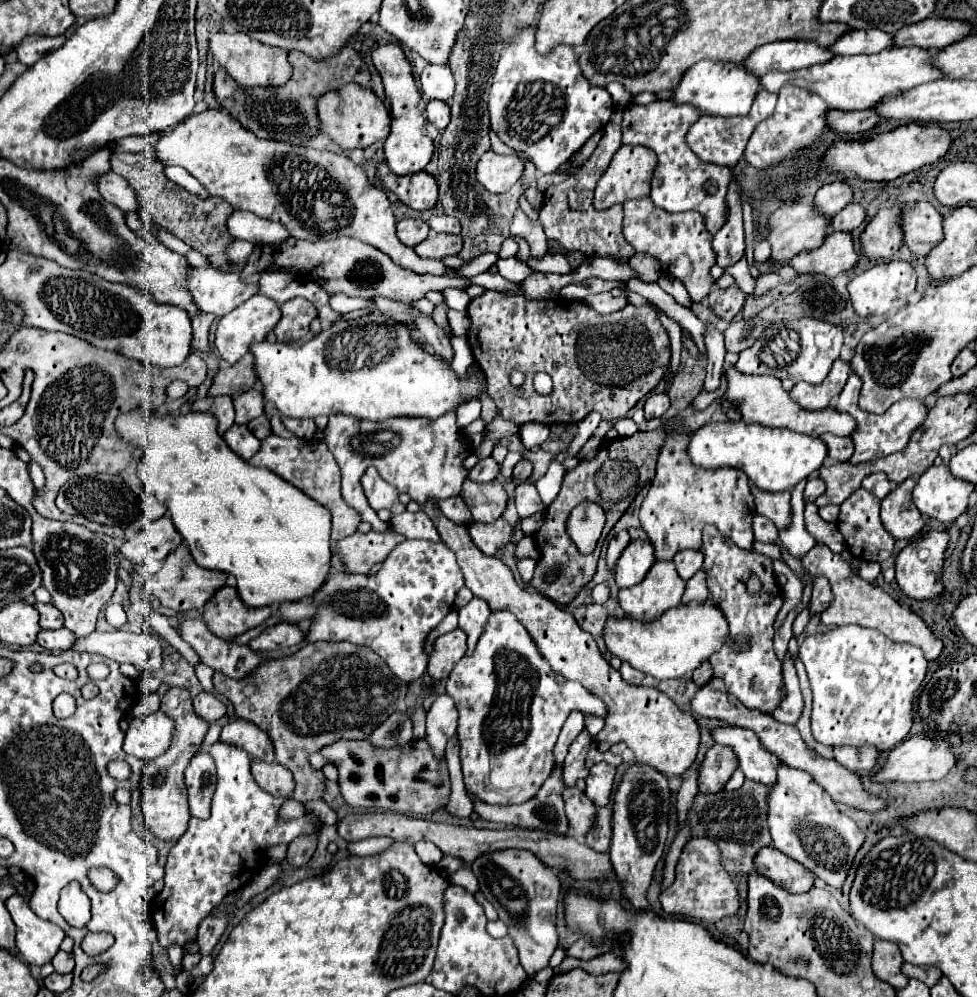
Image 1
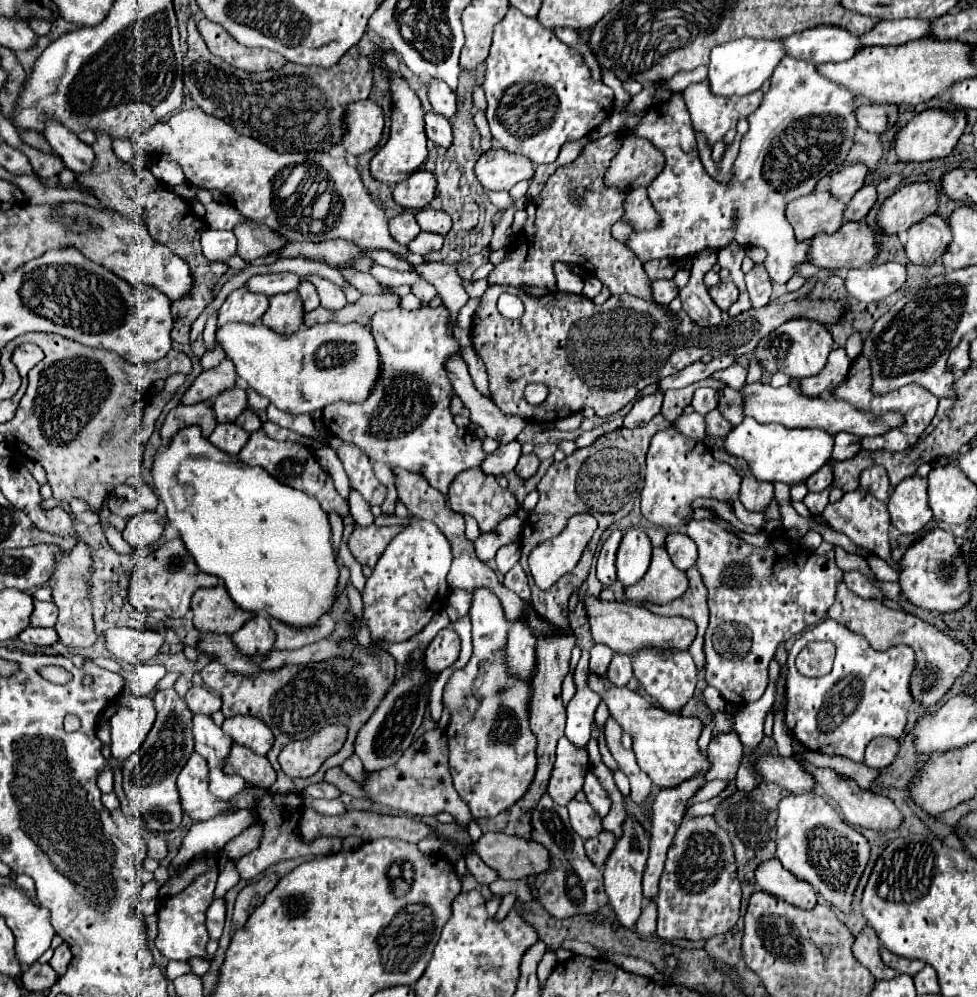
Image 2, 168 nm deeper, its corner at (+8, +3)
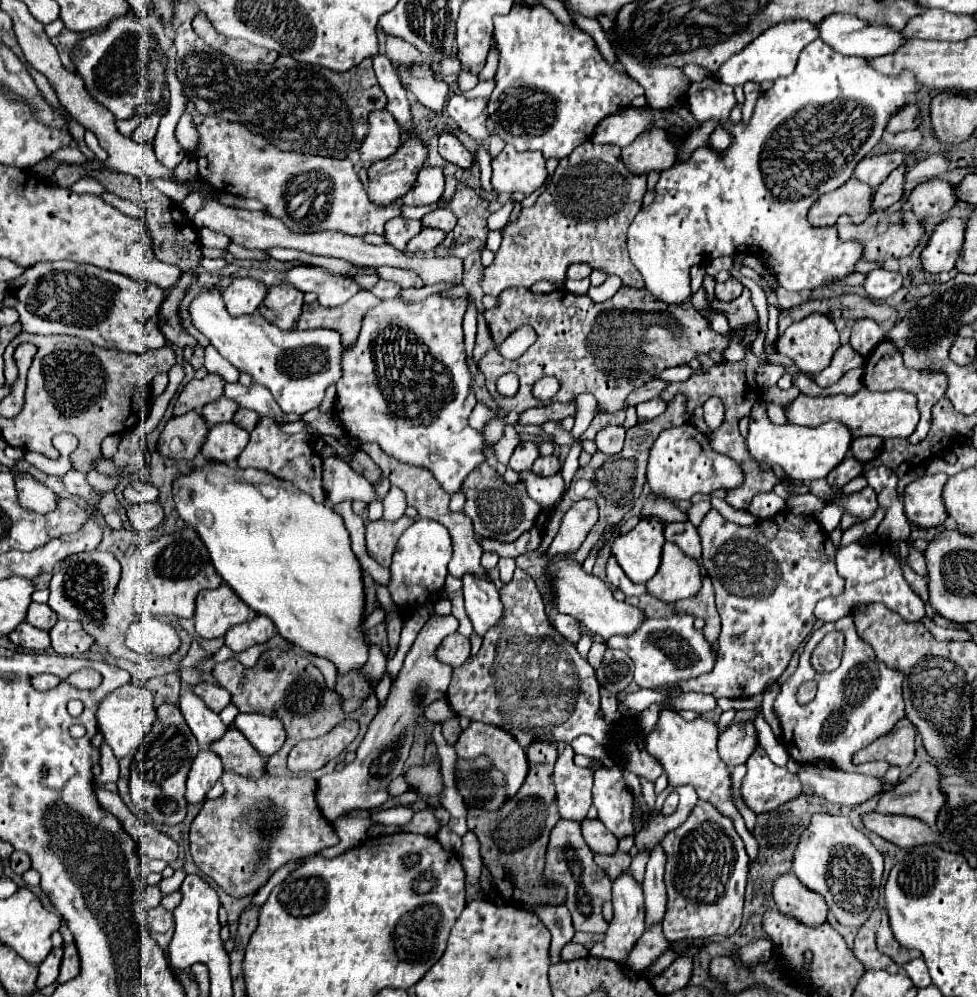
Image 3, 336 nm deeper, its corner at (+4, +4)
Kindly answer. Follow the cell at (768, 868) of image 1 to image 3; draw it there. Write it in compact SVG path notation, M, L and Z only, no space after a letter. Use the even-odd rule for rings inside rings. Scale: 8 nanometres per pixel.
M782 873L772 883L772 897L782 913L792 913L806 925L820 925L826 921L828 905L822 895L804 887L794 873Z

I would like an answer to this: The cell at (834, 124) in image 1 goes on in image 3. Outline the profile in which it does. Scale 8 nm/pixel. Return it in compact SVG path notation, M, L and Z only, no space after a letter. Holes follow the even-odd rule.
M904 105L900 111L896 111L888 125L886 125L886 131L888 133L900 133L900 131L906 131L906 129L916 129L918 123L916 119L920 119L920 111L916 105Z

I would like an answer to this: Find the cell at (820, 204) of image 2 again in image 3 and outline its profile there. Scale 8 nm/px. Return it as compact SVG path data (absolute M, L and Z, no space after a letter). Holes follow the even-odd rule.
M848 179L836 191L818 197L818 201L808 211L808 223L814 227L828 227L834 225L840 215L848 215L852 223L860 223L872 211L872 193L872 187L856 179Z

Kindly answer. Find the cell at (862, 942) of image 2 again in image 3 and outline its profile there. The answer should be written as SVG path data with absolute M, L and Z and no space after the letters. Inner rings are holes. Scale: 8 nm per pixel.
M860 927L860 931L858 931L858 935L854 939L854 955L866 969L882 969L892 975L896 975L900 971L900 967L890 957L884 957L876 949L874 931L868 927Z

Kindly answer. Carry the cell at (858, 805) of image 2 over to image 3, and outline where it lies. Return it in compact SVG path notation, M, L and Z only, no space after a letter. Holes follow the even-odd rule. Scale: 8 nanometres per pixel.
M864 813L864 827L878 833L880 837L896 843L902 849L910 849L922 843L938 843L938 833L932 831L924 821L906 815L884 815L884 813Z

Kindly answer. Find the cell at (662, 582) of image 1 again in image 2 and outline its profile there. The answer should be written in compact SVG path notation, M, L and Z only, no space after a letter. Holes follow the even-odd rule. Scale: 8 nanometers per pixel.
M654 548L652 564L642 580L626 588L626 598L634 604L638 602L654 602L654 604L668 604L680 594L688 590L688 576L686 572L678 570L666 548Z

